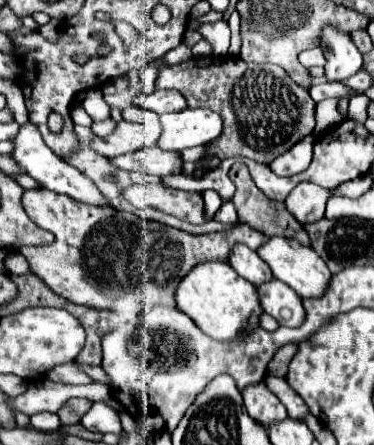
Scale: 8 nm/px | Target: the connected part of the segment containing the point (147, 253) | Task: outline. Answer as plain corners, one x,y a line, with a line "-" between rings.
43,187
27,189
23,193
23,207
41,229
55,235
55,243
51,245
25,246
18,250
29,261
31,273
71,303
93,309
119,311
133,297
133,291
149,283
155,285
157,305
175,307
177,285
195,265
207,261
229,263
231,249
237,243
257,251
269,241
267,235
245,223
235,223
227,231
191,235
157,221
145,221
111,205
87,205

